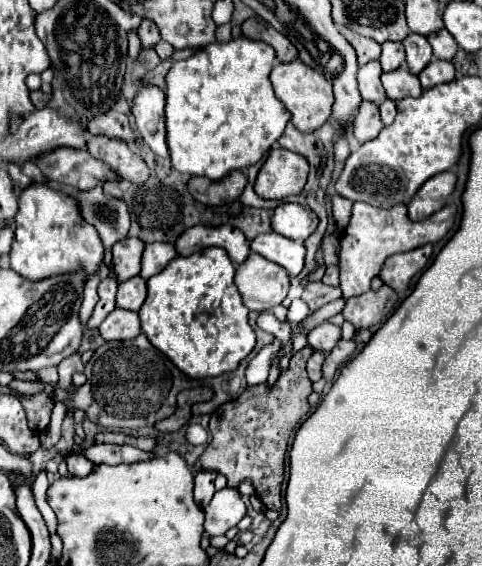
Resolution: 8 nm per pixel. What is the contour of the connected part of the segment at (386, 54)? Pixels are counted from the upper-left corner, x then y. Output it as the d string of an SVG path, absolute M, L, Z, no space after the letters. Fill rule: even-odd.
M387 41L381 45L381 57L379 57L379 63L381 63L381 69L383 71L393 71L397 67L401 67L405 61L405 49L401 43L393 43L393 41Z

